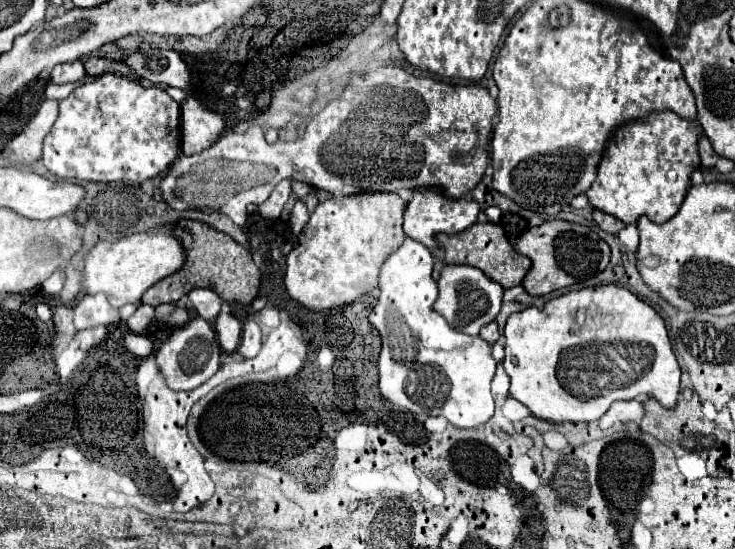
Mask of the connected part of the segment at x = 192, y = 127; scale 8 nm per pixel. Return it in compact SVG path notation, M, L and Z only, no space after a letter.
M189 97L181 105L181 151L183 155L193 155L203 149L209 149L215 139L219 139L227 131L225 117L221 113L213 113L205 109L197 99Z

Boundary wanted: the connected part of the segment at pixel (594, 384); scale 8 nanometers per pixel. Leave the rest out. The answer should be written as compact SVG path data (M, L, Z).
M619 285L569 291L543 307L513 313L505 325L505 339L503 367L511 377L511 397L527 405L535 417L555 423L597 421L613 401L633 399L639 387L621 387L621 363L643 363L647 355L659 355L663 371L675 371L677 363L663 319Z

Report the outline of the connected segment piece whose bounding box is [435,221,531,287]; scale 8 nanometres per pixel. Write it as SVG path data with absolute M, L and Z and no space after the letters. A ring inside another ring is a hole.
M473 223L469 229L455 233L455 235L447 235L447 233L439 233L435 235L439 249L443 251L443 265L471 265L481 269L487 277L499 281L503 287L515 287L521 283L523 275L529 271L529 259L525 255L519 255L513 245L509 243L509 239L505 237L505 231L501 225L497 223Z

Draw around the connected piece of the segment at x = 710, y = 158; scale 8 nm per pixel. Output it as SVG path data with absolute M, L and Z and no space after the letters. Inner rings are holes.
M703 133L699 135L699 155L701 155L701 167L705 167L705 169L713 167L717 163L717 159L719 159L719 155L713 151L709 139Z

